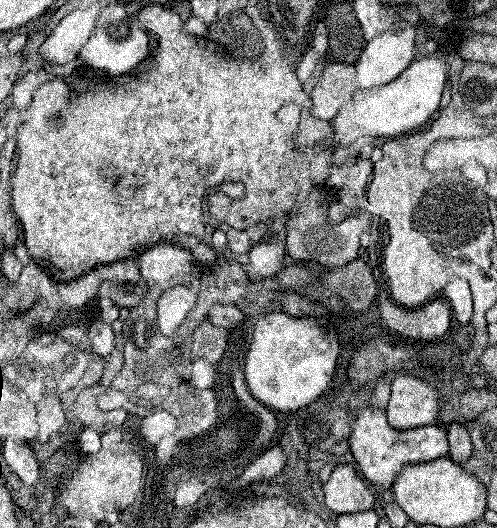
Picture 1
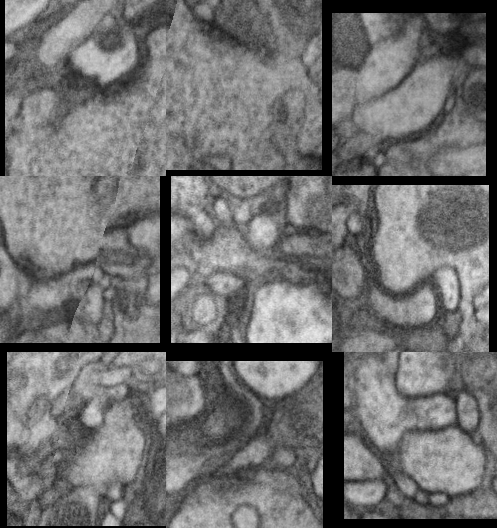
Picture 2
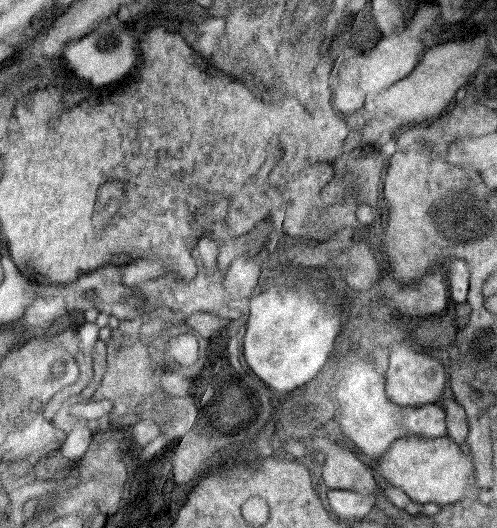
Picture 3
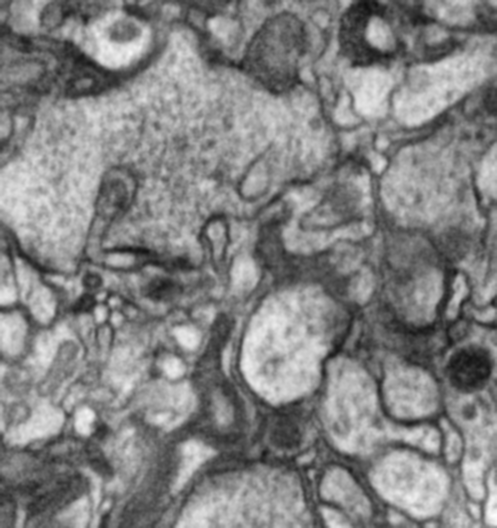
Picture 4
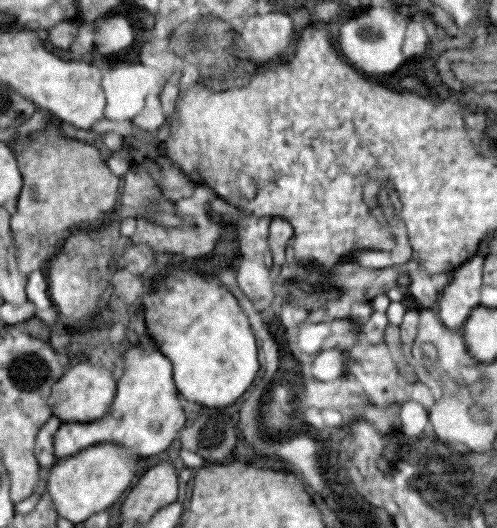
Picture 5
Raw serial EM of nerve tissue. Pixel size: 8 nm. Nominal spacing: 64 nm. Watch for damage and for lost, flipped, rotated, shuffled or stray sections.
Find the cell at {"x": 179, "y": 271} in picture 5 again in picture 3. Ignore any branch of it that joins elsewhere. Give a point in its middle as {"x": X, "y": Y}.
{"x": 291, "y": 332}

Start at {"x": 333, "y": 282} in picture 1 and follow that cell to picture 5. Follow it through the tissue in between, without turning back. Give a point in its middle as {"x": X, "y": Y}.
{"x": 128, "y": 288}

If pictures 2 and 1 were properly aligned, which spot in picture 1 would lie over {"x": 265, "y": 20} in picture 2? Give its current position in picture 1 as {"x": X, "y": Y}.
{"x": 259, "y": 34}

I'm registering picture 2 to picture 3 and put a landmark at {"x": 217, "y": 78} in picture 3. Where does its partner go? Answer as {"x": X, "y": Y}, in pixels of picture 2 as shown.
{"x": 220, "y": 42}

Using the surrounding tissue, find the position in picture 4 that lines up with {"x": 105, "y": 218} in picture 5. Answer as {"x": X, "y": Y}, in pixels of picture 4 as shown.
{"x": 391, "y": 218}

